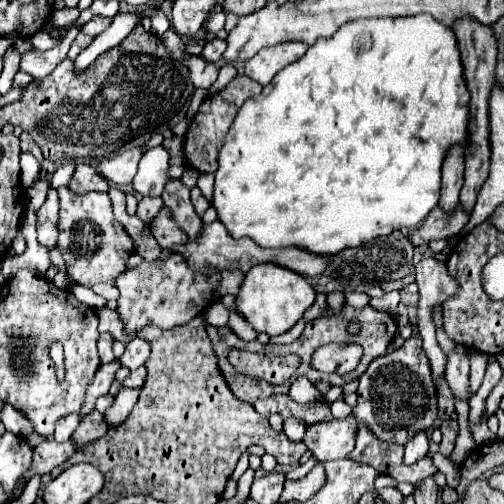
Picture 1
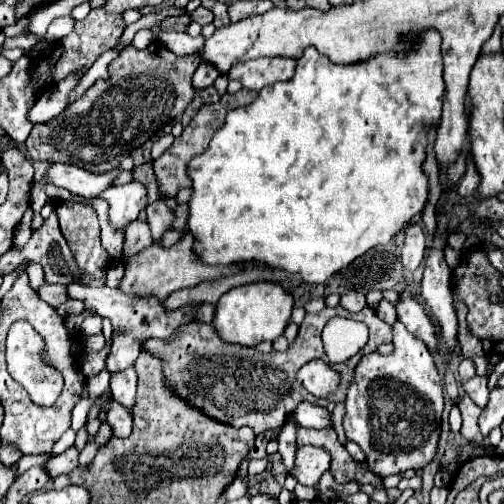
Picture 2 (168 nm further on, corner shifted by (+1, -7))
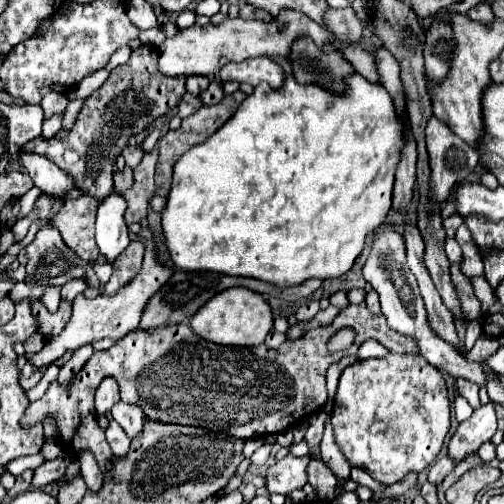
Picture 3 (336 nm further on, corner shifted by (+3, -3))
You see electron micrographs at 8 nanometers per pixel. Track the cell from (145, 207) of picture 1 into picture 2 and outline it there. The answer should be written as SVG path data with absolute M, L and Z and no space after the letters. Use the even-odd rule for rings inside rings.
M137 219L125 231L123 251L129 257L129 255L135 255L135 253L147 249L149 245L151 245L151 229L149 229L149 223L147 223L147 219Z

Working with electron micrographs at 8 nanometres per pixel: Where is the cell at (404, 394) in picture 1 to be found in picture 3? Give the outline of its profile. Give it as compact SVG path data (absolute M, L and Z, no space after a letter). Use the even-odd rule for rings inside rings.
M389 353L383 359L363 359L357 365L345 367L339 377L339 387L335 393L335 407L331 413L333 437L341 453L345 455L351 467L359 467L367 471L381 485L393 485L401 481L411 471L423 471L429 467L445 441L451 425L451 407L447 399L447 387L443 375L437 367L431 367L421 359L421 355L411 353Z

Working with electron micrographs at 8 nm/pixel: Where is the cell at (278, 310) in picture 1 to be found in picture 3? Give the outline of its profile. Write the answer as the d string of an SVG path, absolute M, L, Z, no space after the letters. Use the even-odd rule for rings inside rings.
M233 287L229 291L221 291L217 293L213 299L209 299L209 303L205 303L205 307L201 307L201 311L197 311L191 321L189 327L193 331L197 331L197 335L201 339L213 341L217 345L237 345L237 347L253 347L253 345L261 345L267 337L267 333L273 327L273 313L269 303L253 291L247 291L245 287Z

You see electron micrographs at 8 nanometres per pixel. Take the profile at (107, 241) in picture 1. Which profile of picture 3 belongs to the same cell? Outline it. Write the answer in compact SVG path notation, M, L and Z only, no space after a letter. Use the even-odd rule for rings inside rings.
M81 195L67 199L53 219L53 225L61 233L65 245L83 261L95 261L99 255L95 245L95 211L97 199Z

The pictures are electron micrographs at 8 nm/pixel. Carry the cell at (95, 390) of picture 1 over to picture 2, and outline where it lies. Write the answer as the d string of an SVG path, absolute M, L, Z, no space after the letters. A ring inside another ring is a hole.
M67 429L67 431L61 435L61 439L53 445L51 453L53 453L53 455L59 455L59 453L63 453L67 447L71 447L73 443L75 443L75 431L73 431L73 429Z

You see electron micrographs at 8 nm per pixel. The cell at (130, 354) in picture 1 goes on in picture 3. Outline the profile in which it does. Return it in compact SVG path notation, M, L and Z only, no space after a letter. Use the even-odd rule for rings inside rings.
M119 401L119 403L113 407L111 417L123 427L123 431L125 431L131 439L135 439L137 435L141 435L141 427L143 427L145 417L143 417L143 413L141 413L141 409L139 409L137 405L129 405L129 403Z

